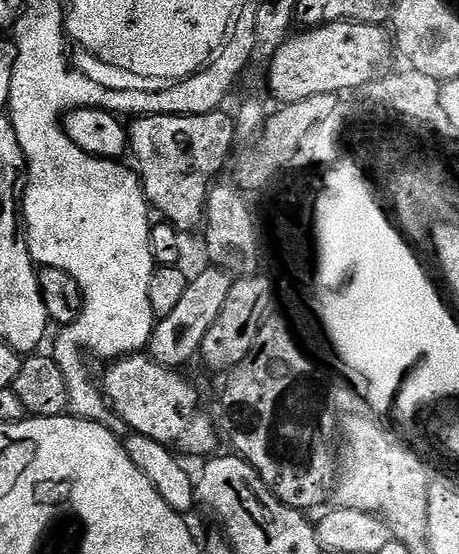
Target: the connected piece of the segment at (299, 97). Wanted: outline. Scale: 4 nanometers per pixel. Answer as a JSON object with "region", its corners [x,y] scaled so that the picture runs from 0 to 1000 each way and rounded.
{"region":[[[708,42],[702,49],[654,54],[654,63],[636,61],[627,67],[595,103],[586,126],[580,130],[582,150],[590,164],[610,181],[610,188],[664,182],[664,175],[684,171],[739,171],[747,164],[780,166],[802,148],[832,130],[832,121],[856,99],[856,70],[850,61],[834,58],[832,47],[813,42]]]}

